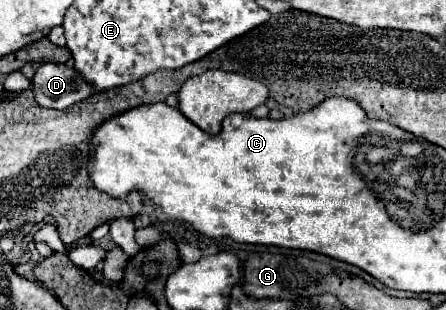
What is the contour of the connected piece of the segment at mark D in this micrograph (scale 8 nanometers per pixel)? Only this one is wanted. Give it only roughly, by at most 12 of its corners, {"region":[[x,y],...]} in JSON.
{"region":[[44,63],[32,89],[40,107],[66,109],[94,93],[68,65]]}

